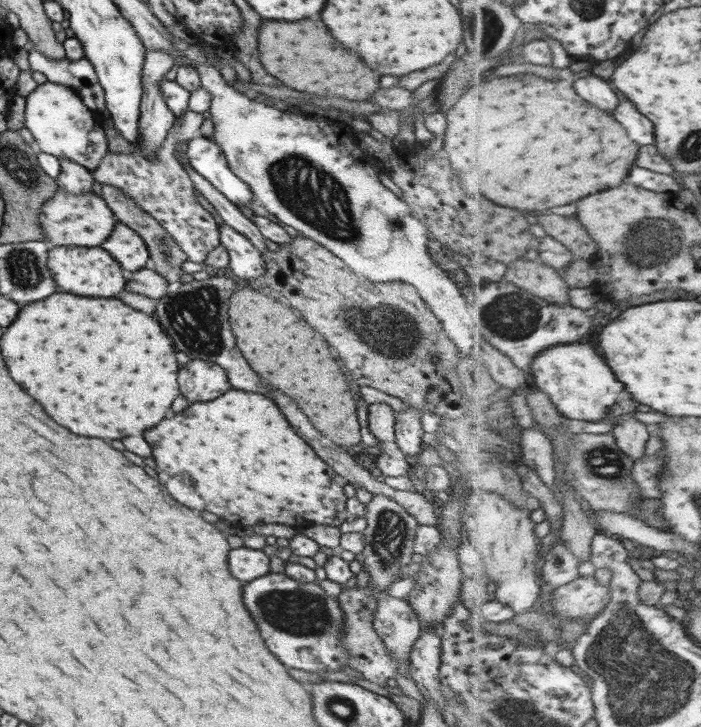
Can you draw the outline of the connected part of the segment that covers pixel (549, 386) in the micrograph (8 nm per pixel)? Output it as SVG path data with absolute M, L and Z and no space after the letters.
M568 343L550 347L536 357L532 370L539 388L551 396L564 416L576 420L599 422L606 419L626 388L592 344Z

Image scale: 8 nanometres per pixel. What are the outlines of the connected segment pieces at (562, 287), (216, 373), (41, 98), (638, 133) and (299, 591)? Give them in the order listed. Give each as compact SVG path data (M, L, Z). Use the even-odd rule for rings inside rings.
M520 258L509 264L506 279L554 304L573 304L571 286L562 272L546 262Z
M190 360L184 364L178 372L178 386L180 394L194 402L214 400L232 388L224 368L204 360Z
M46 82L30 92L25 106L25 127L36 140L37 151L61 158L68 158L90 171L100 166L109 153L106 134L96 114L70 88Z
M624 100L622 108L618 108L616 112L616 118L630 130L638 144L656 144L656 124L648 116L644 116L634 102Z
M268 573L244 586L244 602L256 620L270 652L286 666L306 672L340 672L350 662L341 644L344 611L336 597L328 595L319 582L303 583L285 575Z

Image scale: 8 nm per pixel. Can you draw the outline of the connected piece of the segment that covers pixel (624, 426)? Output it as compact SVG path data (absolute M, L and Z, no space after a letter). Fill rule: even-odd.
M636 411L619 416L619 422L613 428L618 443L632 459L638 460L646 456L646 446L650 442L653 427L636 418Z

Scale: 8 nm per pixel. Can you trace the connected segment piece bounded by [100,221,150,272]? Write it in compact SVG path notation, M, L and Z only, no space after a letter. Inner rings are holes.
M120 221L116 222L112 234L100 247L108 251L118 264L122 264L122 270L128 270L128 272L136 272L144 268L150 256L148 246L140 238L140 234Z

